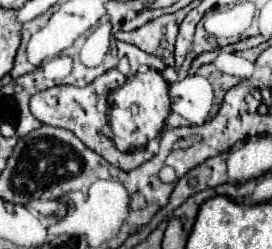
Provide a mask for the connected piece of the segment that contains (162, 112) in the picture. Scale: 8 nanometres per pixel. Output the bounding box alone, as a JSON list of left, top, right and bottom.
[109,71,171,151]

